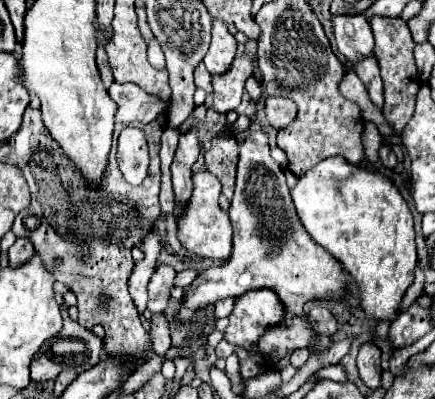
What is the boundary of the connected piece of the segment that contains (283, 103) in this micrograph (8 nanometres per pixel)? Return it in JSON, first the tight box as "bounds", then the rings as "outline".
{"bounds":[267,96,297,130],"outline":[[[283,96],[267,98],[267,120],[275,130],[281,130],[287,124],[291,124],[295,116],[297,116],[297,106],[293,104],[293,100]]]}

